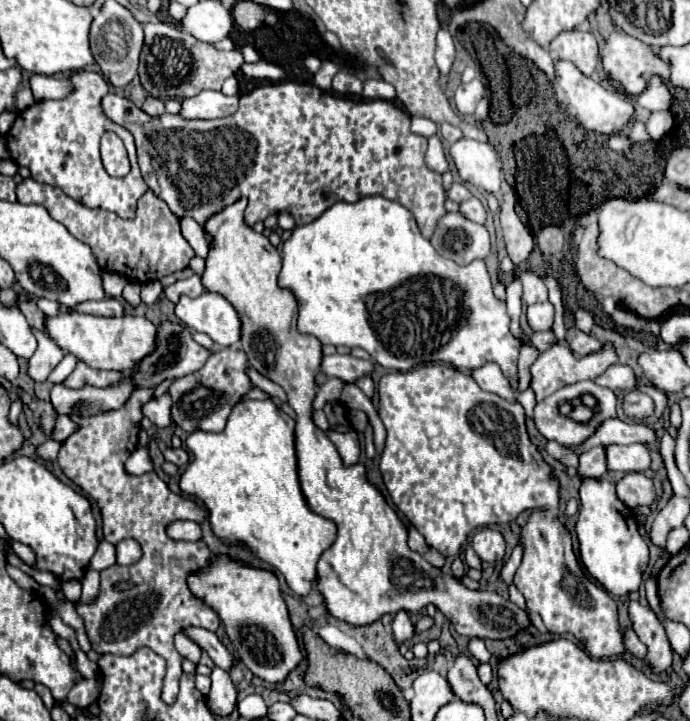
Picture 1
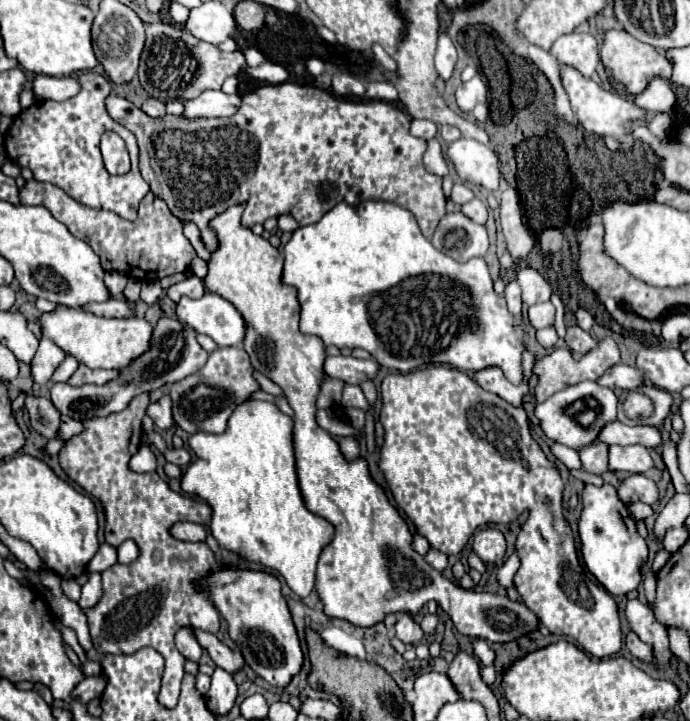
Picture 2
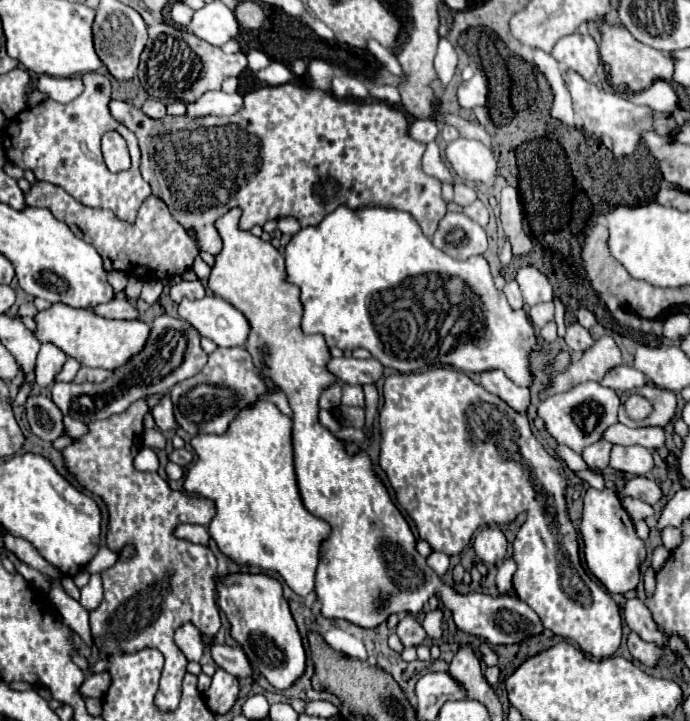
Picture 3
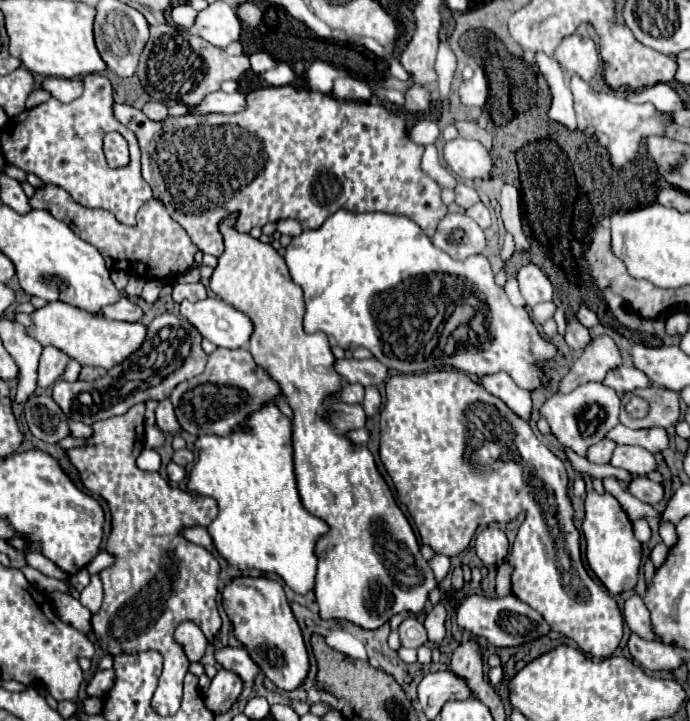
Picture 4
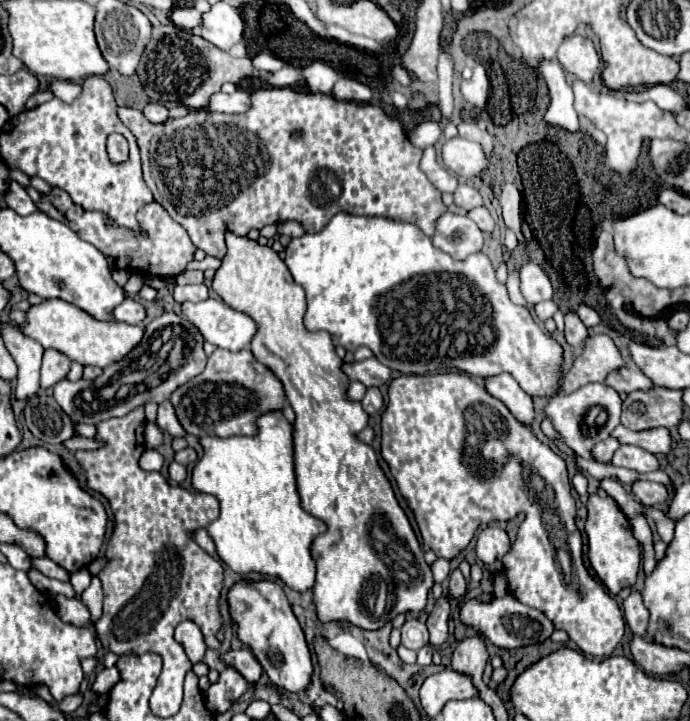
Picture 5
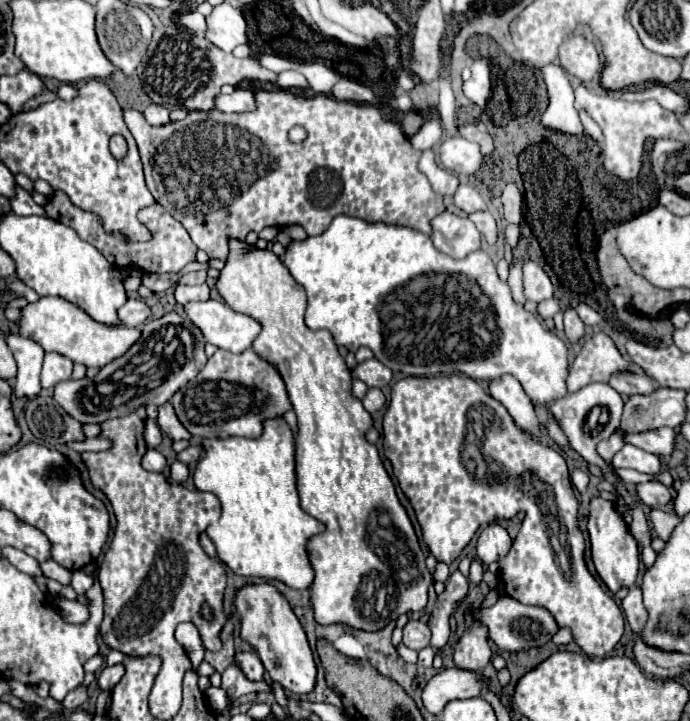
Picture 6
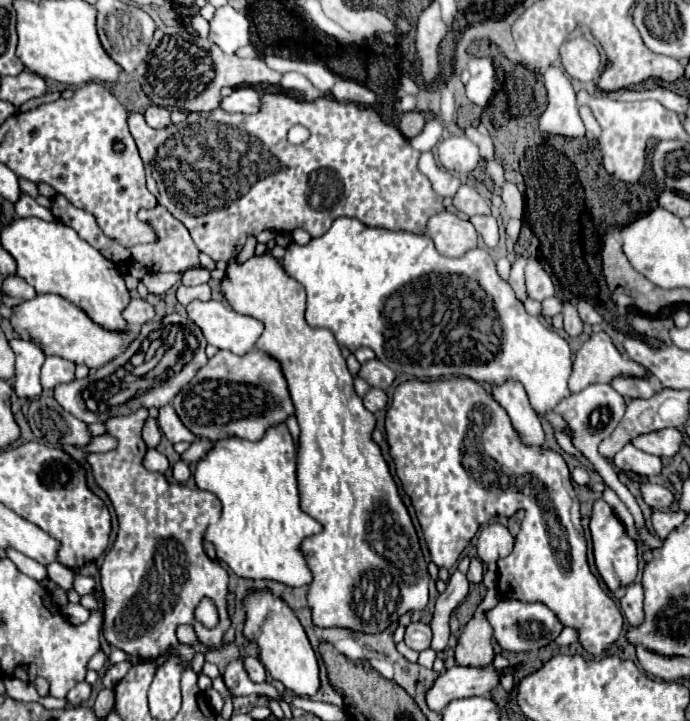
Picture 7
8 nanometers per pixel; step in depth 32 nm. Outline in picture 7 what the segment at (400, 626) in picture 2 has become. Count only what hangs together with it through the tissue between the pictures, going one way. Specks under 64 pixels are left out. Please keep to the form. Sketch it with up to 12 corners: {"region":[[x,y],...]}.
{"region":[[424,622],[406,628],[404,642],[412,650],[430,648],[432,630]]}

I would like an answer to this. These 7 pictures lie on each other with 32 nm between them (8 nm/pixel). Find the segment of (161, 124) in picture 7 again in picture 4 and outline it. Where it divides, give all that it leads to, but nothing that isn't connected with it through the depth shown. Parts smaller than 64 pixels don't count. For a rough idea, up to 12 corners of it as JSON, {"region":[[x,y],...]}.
{"region":[[150,100],[142,110],[150,120],[162,122],[168,108]]}

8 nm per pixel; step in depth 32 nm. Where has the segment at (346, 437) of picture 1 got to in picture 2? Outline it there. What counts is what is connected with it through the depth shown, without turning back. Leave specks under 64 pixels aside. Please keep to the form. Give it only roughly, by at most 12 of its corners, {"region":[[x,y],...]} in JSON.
{"region":[[338,438],[348,460],[358,458],[360,448],[354,438]]}

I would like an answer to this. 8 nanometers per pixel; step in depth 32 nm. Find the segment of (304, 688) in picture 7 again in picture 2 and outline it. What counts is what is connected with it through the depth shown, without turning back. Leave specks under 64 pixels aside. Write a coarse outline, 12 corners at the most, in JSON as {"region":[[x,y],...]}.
{"region":[[214,570],[212,602],[248,666],[276,688],[304,652],[280,582]]}

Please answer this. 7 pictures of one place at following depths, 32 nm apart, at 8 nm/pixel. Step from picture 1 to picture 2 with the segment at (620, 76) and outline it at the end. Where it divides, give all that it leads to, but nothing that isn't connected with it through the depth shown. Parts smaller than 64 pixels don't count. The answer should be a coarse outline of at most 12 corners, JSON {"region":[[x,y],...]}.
{"region":[[606,30],[602,64],[610,80],[640,94],[672,62],[626,30]]}

